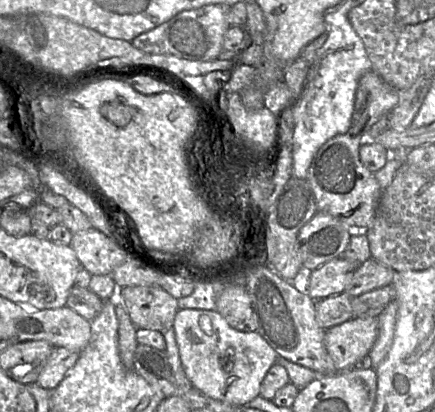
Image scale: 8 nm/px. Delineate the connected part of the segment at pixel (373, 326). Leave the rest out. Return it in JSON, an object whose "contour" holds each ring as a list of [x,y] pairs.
{"contour":[[[377,317],[351,318],[350,320],[338,324],[325,330],[324,343],[326,350],[333,361],[337,372],[342,372],[354,368],[354,364],[368,355],[378,336]]]}

